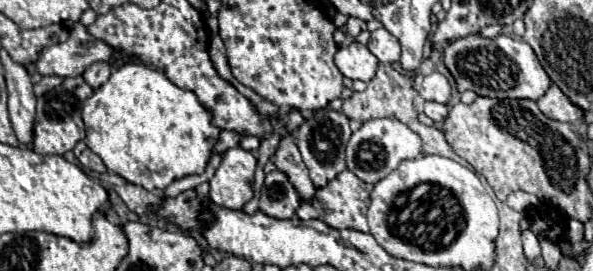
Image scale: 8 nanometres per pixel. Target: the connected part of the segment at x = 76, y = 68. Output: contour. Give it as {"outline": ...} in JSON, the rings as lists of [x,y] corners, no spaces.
{"outline":[[[75,23],[71,29],[71,37],[65,43],[57,43],[51,47],[45,47],[35,67],[41,75],[59,75],[59,77],[77,77],[95,61],[111,61],[113,49],[95,39],[87,33],[87,29],[81,23]]]}

